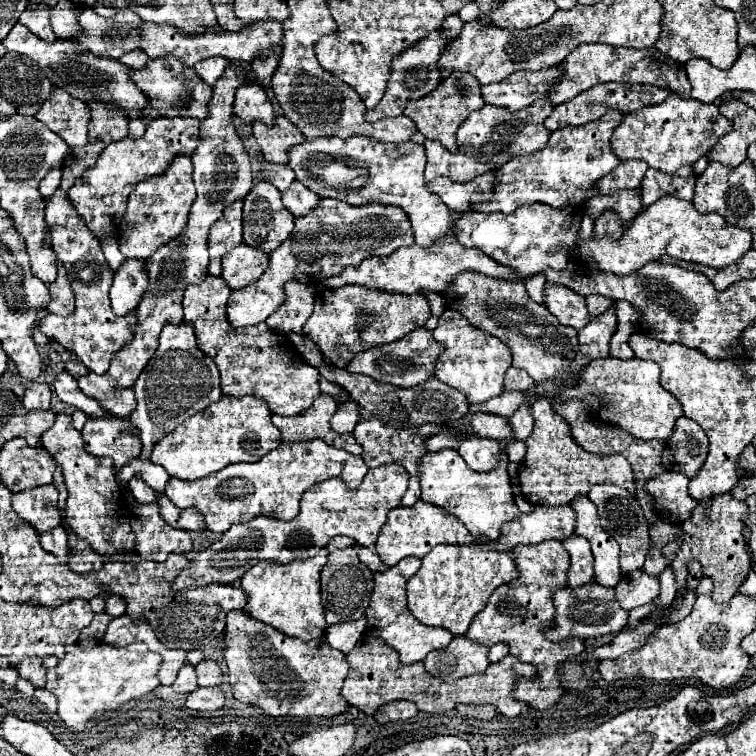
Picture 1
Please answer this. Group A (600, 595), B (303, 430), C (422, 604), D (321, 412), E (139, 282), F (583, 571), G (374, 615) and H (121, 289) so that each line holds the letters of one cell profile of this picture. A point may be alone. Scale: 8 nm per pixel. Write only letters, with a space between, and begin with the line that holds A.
A
B D
C
E H
F
G

